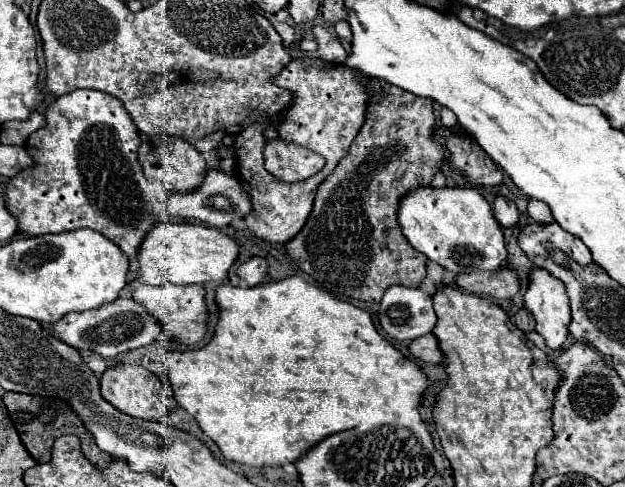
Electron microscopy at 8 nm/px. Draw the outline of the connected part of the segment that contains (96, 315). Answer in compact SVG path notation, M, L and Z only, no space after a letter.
M118 298L110 304L104 304L96 310L86 310L86 312L70 312L64 316L64 320L56 322L54 332L60 340L70 344L76 350L92 350L104 358L114 358L122 352L142 348L152 344L160 332L162 326L156 316L152 316L140 302L132 298Z

